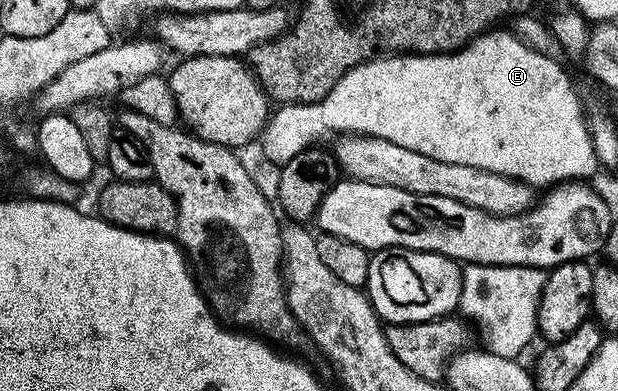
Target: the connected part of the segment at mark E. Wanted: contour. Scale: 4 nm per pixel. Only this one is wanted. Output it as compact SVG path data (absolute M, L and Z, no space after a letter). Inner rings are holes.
M493 29L484 35L479 35L478 38L474 39L473 42L467 44L464 47L460 47L458 51L443 52L441 54L435 55L412 55L410 53L396 53L394 55L378 56L374 59L369 59L367 60L367 62L362 63L361 65L357 65L353 69L349 69L349 73L345 73L345 77L341 77L341 81L337 81L337 85L333 85L331 92L328 93L327 96L324 97L321 101L317 101L316 103L293 103L290 105L280 106L278 108L279 112L277 112L276 115L274 112L274 114L272 114L270 118L268 118L266 127L263 128L261 144L263 143L264 157L267 158L269 162L275 163L274 165L282 165L288 163L289 161L293 161L293 157L297 157L297 153L301 153L303 151L303 148L312 146L312 144L314 144L316 140L318 140L315 139L318 137L318 135L323 135L326 133L326 131L343 131L339 133L346 133L351 137L367 136L372 139L384 139L385 141L393 141L394 143L401 145L405 149L413 149L417 153L425 153L425 157L433 157L437 161L449 161L450 163L456 163L457 165L473 165L477 169L485 169L486 171L492 171L493 173L501 173L505 177L513 177L514 179L519 179L521 182L530 183L539 189L547 189L552 185L558 185L568 181L590 180L592 178L590 175L593 174L595 170L600 170L601 164L599 158L597 157L597 153L593 149L593 141L591 140L589 129L587 128L585 111L583 115L579 97L575 91L575 87L568 73L563 69L561 65L562 62L559 59L553 59L543 53L537 53L537 51L533 50L532 47L526 46L523 43L522 39L520 39L518 36L515 36L512 32L508 31L508 33L503 33L499 30L501 29Z

